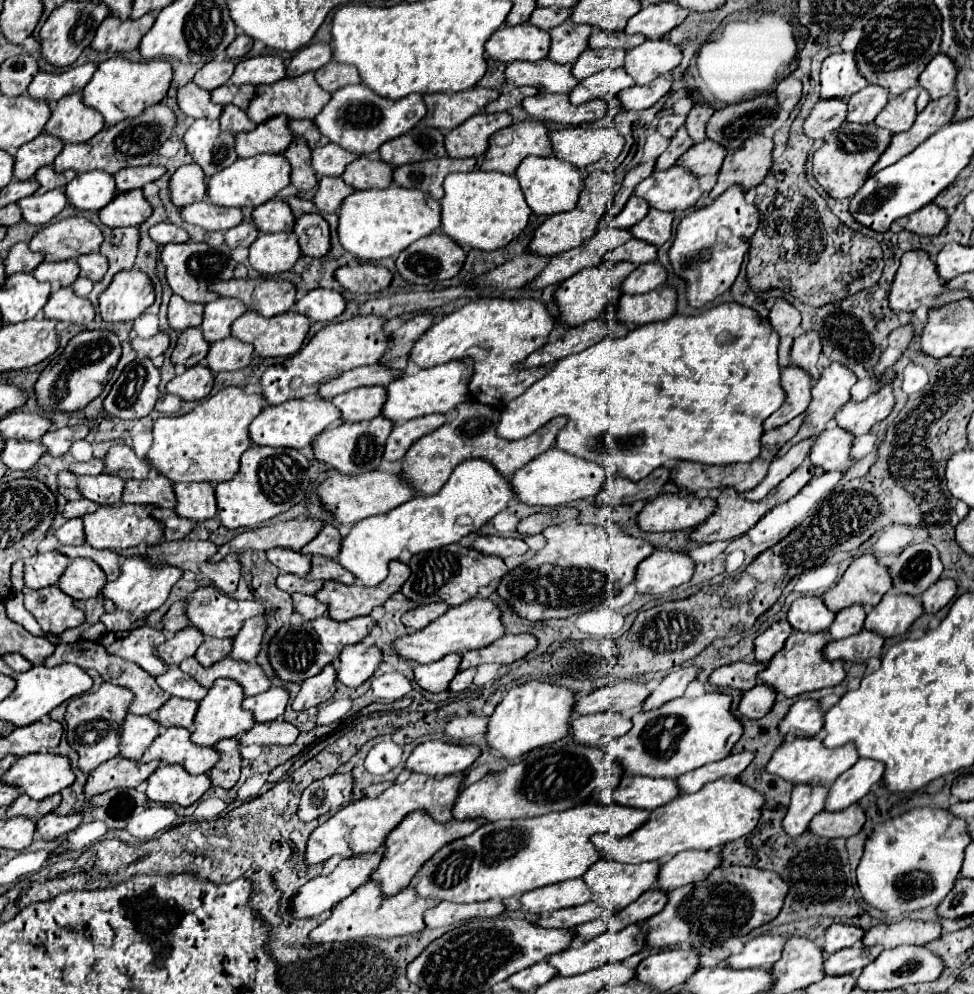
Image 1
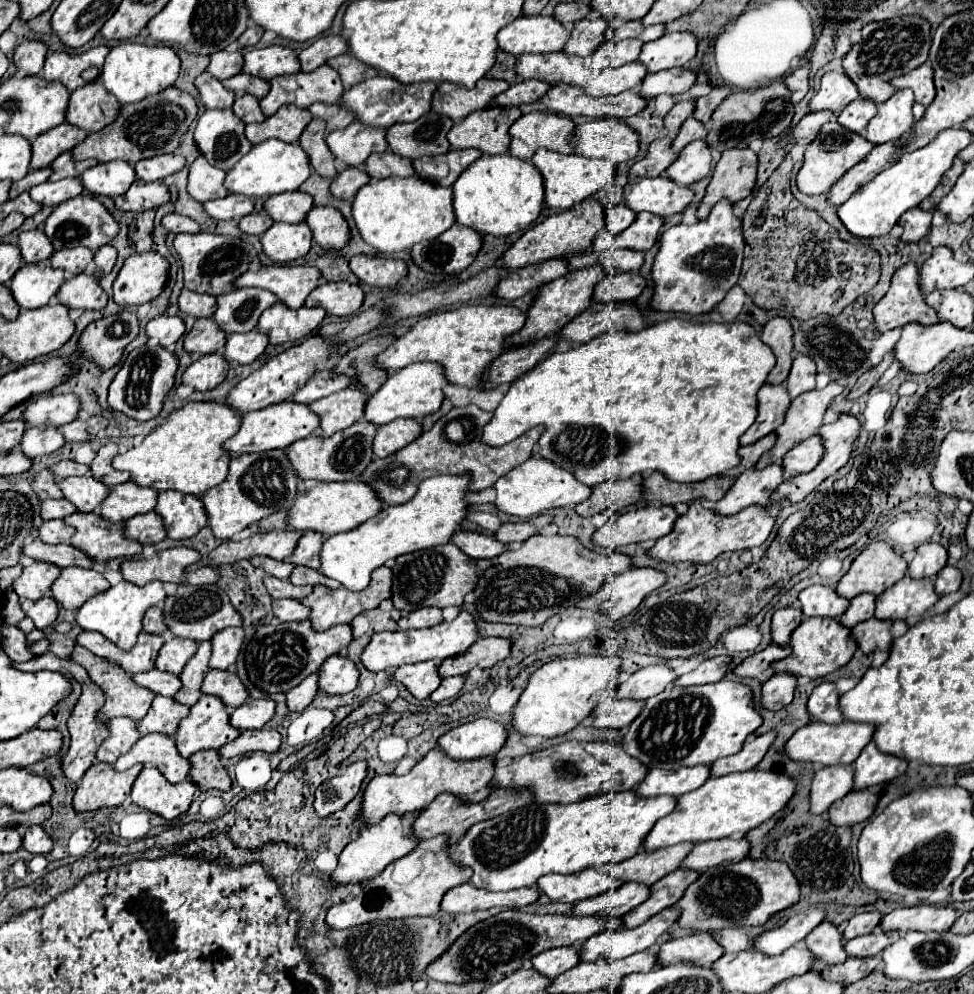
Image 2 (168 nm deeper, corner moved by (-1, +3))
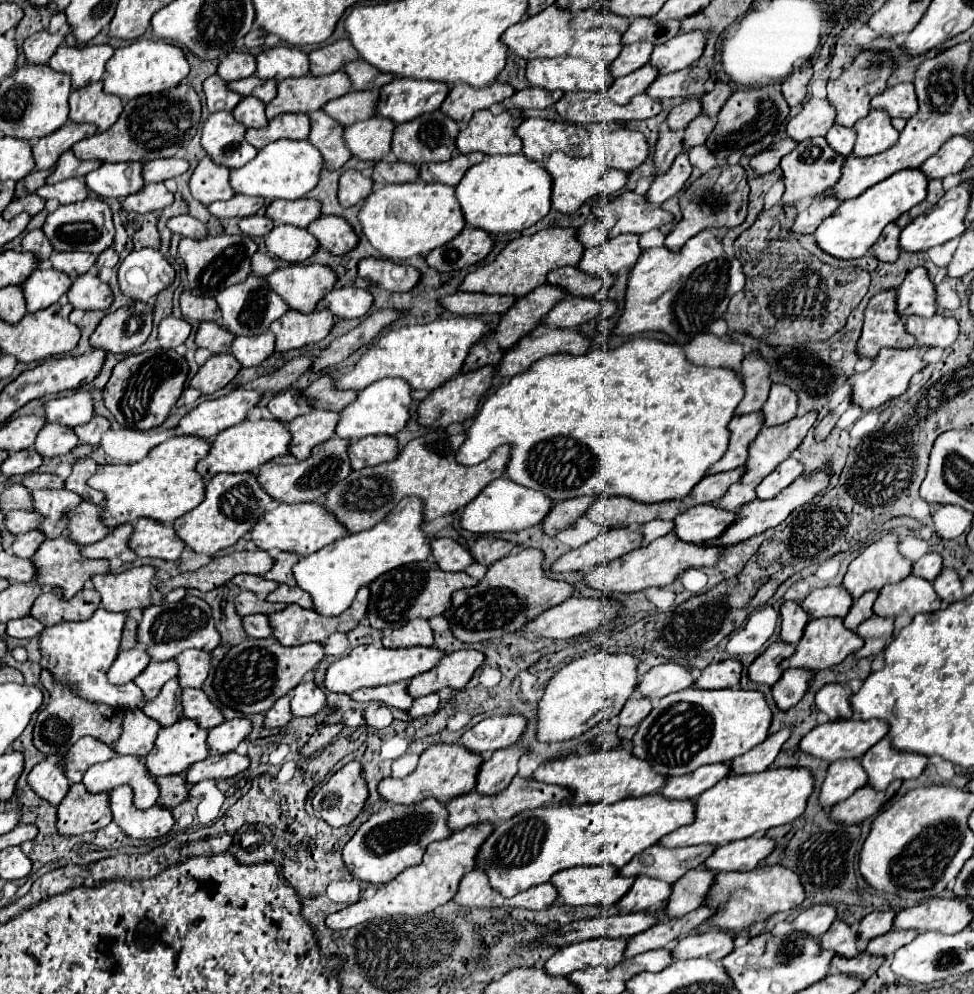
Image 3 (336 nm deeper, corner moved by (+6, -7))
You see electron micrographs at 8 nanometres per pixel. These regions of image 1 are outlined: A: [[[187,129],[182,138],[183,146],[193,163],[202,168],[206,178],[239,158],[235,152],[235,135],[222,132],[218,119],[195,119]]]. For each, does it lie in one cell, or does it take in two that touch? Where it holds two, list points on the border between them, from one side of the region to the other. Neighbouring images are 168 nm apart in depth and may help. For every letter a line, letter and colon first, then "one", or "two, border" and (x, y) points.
A: one

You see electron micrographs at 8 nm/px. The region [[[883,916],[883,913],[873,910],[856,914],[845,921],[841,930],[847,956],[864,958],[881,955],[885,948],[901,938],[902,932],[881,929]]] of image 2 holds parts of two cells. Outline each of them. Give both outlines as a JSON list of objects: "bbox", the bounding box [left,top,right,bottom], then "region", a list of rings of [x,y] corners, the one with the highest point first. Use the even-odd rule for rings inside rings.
[{"bbox":[841,911,884,940],"region":[[[866,911],[859,913],[845,921],[841,927],[844,940],[851,940],[857,936],[864,936],[872,933],[877,926],[880,926],[884,914],[879,911]]]},{"bbox":[844,926,902,957],"region":[[[880,926],[864,936],[857,936],[851,940],[846,940],[844,946],[847,956],[851,957],[871,957],[881,955],[883,950],[894,941],[901,938],[902,932],[885,932]]]}]

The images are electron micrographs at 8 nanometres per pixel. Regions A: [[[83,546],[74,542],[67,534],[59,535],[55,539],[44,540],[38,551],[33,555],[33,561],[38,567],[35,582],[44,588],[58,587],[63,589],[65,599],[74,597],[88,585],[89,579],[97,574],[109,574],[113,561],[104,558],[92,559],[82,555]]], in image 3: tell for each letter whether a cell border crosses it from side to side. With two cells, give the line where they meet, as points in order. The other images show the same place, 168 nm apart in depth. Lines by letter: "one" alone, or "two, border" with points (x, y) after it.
A: one

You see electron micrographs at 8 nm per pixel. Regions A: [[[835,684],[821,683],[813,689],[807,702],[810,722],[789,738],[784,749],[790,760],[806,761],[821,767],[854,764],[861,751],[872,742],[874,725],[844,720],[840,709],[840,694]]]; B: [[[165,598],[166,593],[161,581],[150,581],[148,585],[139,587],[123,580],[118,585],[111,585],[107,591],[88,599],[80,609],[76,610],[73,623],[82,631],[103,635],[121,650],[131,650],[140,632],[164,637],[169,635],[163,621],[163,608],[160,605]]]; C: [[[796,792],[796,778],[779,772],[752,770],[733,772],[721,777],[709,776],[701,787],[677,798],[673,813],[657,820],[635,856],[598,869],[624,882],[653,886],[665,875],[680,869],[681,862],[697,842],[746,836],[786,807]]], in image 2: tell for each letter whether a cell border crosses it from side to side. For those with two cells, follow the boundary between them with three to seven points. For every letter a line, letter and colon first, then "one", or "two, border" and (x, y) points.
A: two, border (810, 720), (821, 720), (828, 723), (838, 723), (844, 720)
B: two, border (159, 605), (156, 604), (144, 611), (141, 619), (141, 631)
C: two, border (695, 843), (683, 841), (654, 850), (641, 848)

